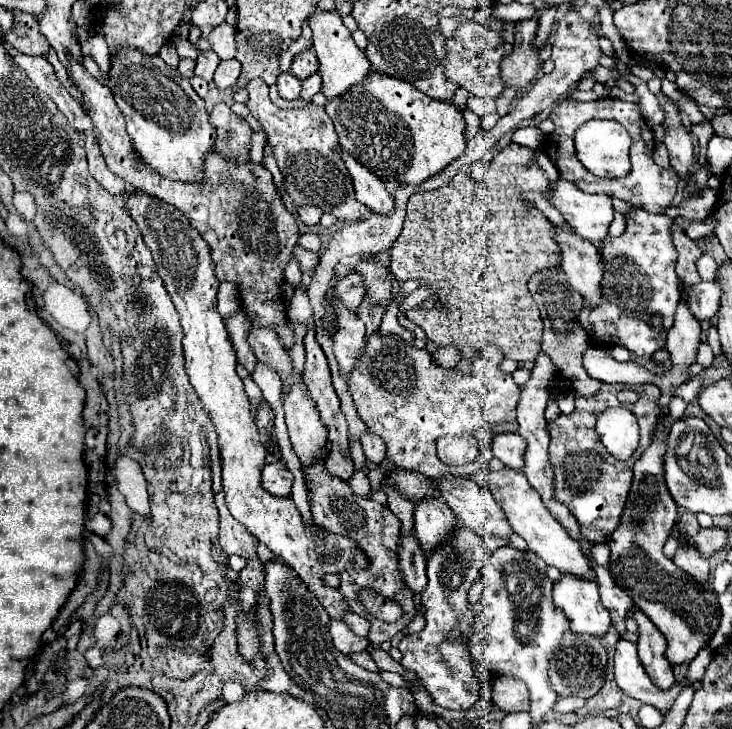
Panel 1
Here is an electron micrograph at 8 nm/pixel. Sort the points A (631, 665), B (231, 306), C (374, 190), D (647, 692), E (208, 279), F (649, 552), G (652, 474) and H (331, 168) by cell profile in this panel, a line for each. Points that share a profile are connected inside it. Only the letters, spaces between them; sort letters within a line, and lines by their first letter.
A D
B
C
E
F G
H

